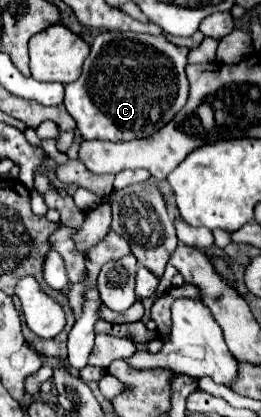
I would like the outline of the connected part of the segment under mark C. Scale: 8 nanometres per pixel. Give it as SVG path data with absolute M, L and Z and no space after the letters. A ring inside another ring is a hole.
M102 32L92 42L90 54L84 62L82 76L66 86L64 106L74 118L76 128L84 140L110 140L126 142L134 138L146 138L166 126L186 104L188 80L186 80L186 56L188 48L170 44L164 36L136 34L136 32Z

